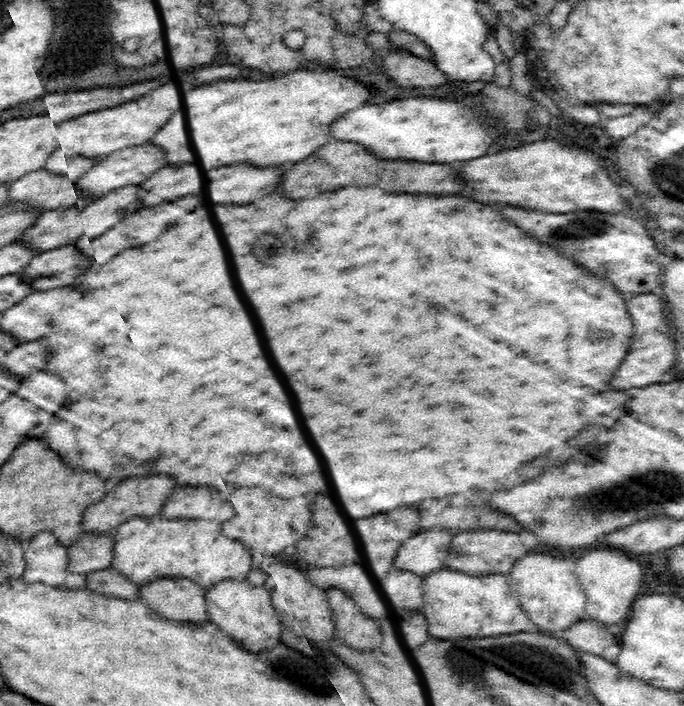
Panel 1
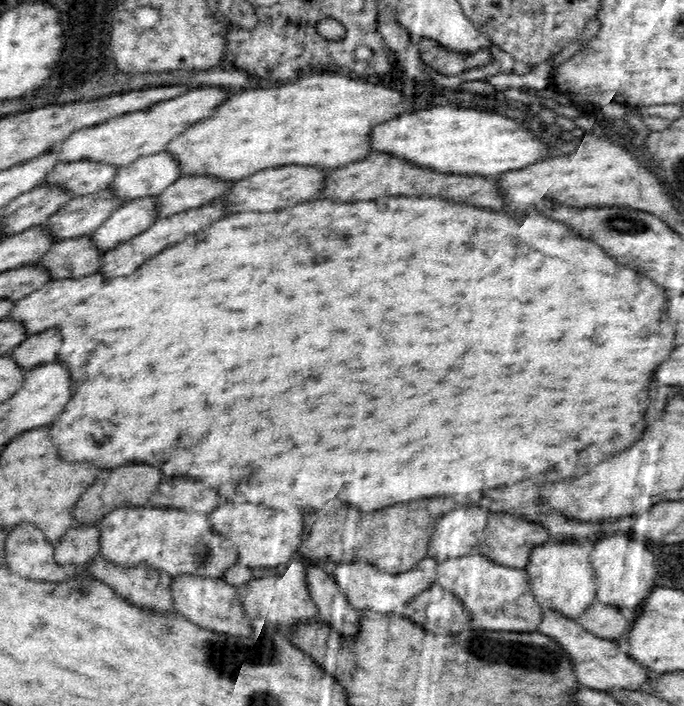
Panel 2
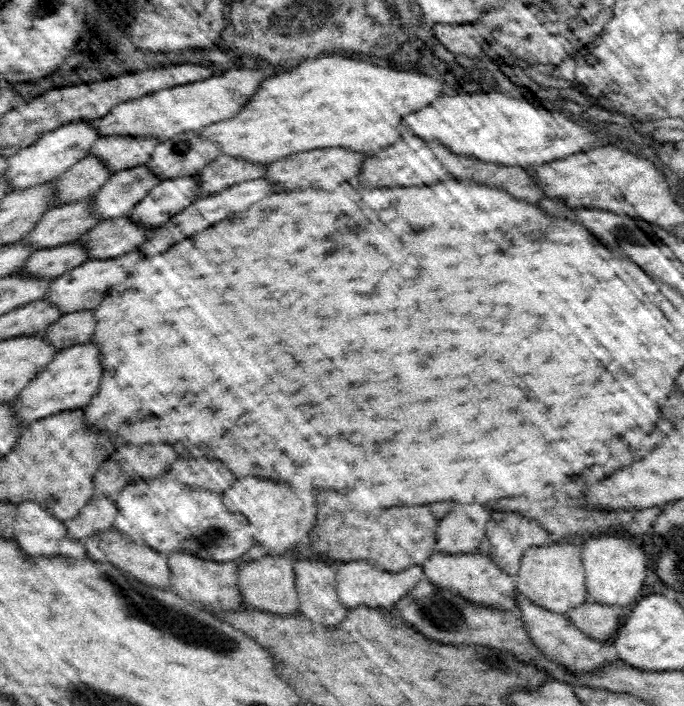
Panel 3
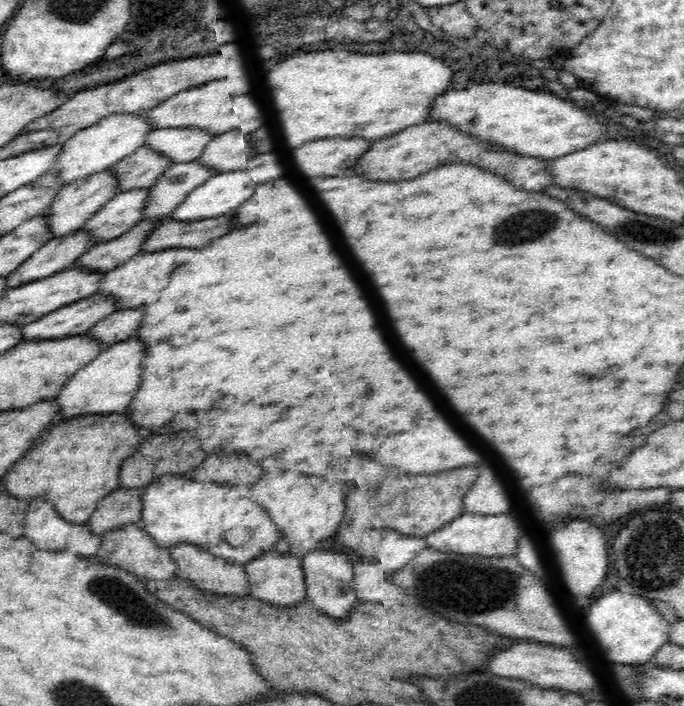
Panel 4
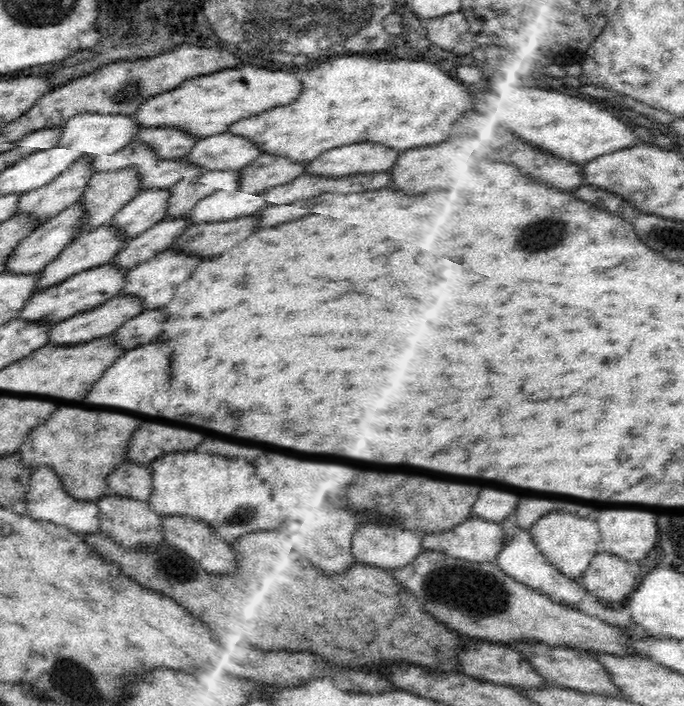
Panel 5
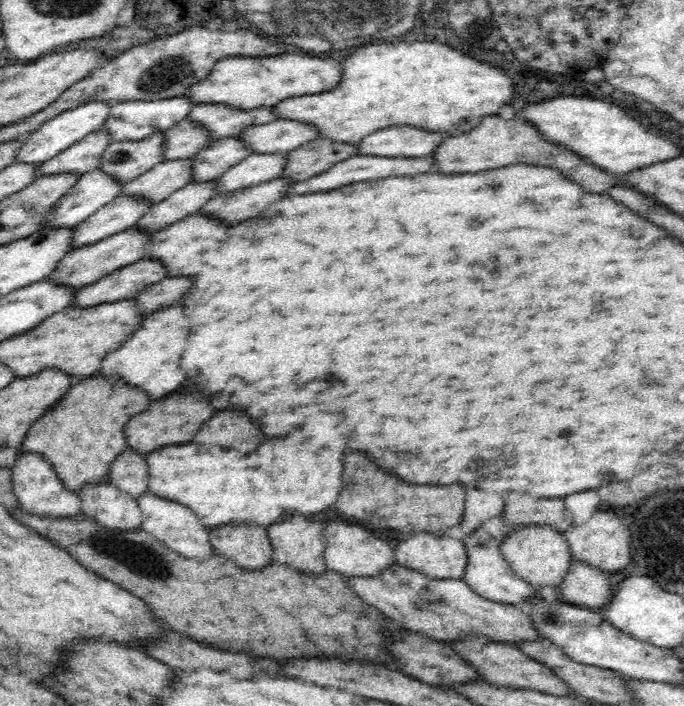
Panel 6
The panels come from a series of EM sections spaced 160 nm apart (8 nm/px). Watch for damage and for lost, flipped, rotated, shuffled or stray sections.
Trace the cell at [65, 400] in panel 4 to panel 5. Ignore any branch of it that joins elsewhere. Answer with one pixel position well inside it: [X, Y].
[135, 390]

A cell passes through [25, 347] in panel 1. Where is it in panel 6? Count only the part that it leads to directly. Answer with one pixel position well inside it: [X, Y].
[169, 293]

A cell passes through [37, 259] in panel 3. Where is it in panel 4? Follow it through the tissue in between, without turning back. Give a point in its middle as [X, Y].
[106, 256]

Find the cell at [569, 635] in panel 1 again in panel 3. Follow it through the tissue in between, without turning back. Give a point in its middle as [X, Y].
[599, 621]

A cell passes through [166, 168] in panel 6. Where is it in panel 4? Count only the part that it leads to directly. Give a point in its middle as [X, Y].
[124, 211]

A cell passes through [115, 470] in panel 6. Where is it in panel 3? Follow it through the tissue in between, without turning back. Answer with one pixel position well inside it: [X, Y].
[100, 514]

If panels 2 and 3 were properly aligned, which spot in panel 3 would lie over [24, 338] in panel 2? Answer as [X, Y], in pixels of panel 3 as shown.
[29, 329]

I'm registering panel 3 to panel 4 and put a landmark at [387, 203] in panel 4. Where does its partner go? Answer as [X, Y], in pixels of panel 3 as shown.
[412, 207]

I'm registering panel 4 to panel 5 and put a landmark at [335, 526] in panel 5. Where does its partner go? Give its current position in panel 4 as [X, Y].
[333, 554]

